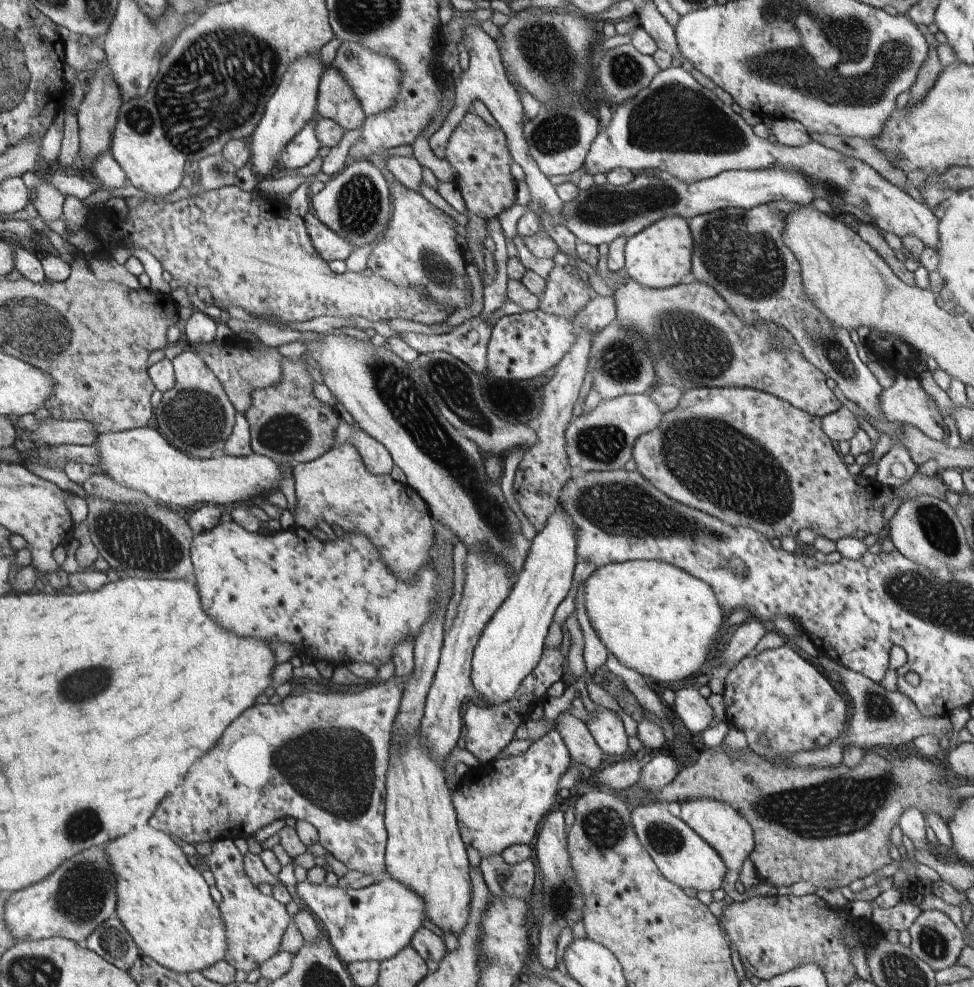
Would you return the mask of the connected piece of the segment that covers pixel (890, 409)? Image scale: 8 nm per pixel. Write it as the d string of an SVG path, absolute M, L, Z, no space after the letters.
M904 372L898 373L893 386L880 393L885 418L914 425L928 438L940 441L946 432L944 418L931 395L920 385L920 380Z

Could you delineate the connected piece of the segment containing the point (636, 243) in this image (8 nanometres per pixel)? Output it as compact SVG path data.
M681 216L664 217L625 244L625 267L630 277L651 289L665 289L679 285L693 267L694 240L689 219Z

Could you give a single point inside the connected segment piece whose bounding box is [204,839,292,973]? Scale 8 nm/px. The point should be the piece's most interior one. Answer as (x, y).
(255, 923)

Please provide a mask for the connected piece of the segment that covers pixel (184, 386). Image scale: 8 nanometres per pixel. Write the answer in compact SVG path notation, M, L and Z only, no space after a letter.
M185 349L172 360L175 370L175 387L170 388L163 393L163 398L158 402L158 428L159 431L167 438L167 441L188 455L200 459L210 459L214 452L224 451L226 440L232 434L232 426L234 426L235 406L230 404L226 396L227 392L222 390L220 380L212 372L211 368L204 362L203 358L198 356L196 352L190 352Z

